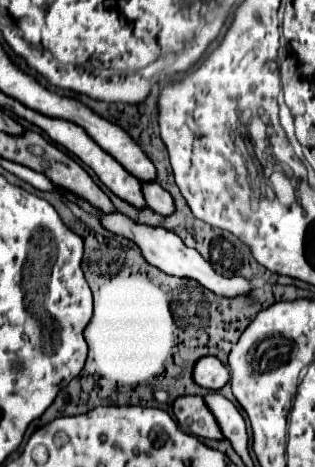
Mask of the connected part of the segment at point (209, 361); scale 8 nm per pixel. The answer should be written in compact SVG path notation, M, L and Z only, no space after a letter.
M203 356L193 366L193 380L209 390L219 390L229 380L229 370L215 356Z

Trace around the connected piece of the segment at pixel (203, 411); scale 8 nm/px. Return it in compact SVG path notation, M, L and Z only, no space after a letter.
M179 396L173 402L173 414L183 432L195 434L201 438L217 438L221 440L221 430L217 422L209 416L205 402L201 396Z

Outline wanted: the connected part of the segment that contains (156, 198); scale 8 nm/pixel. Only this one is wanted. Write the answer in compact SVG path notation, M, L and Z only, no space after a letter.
M141 182L141 192L149 208L153 208L159 214L173 212L173 200L167 190L163 190L157 182Z

